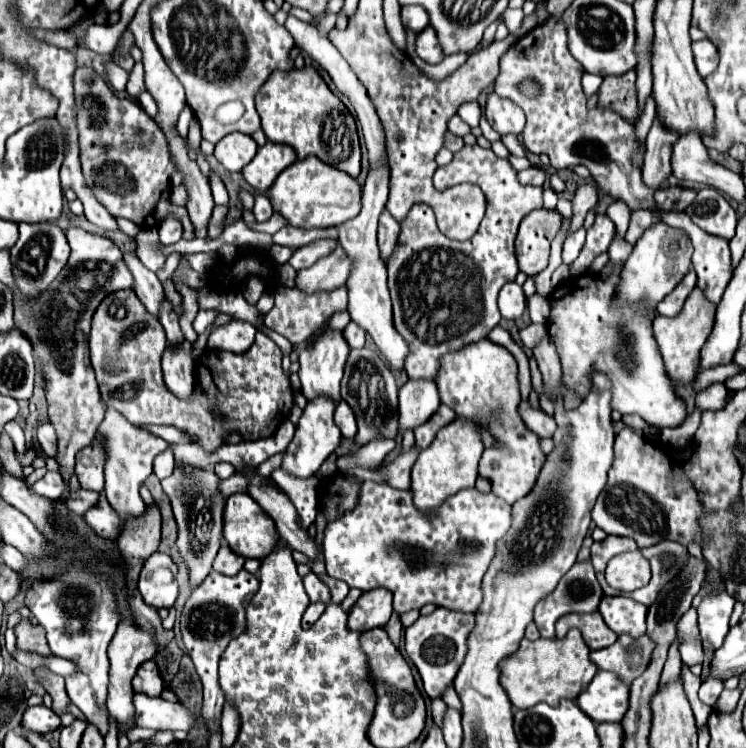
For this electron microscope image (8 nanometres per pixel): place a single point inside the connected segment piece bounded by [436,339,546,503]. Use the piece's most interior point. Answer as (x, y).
(479, 381)

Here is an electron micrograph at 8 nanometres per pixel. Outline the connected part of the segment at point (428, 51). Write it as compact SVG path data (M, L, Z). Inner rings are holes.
M426 27L418 39L416 39L416 53L420 55L420 59L424 59L426 63L440 63L444 59L444 53L442 53L442 47L438 43L438 37L436 37L436 31L432 27Z

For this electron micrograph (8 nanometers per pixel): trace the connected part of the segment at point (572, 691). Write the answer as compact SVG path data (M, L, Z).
M570 629L564 639L522 639L518 649L500 663L500 685L516 709L528 709L542 701L550 707L558 707L562 699L576 699L596 675L598 669L588 655L590 649L586 647L582 633L574 629Z

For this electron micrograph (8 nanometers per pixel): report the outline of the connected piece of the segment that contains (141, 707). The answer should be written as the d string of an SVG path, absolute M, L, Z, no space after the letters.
M134 695L136 707L136 725L162 731L192 731L196 725L196 715L188 711L182 703L172 703L162 697L148 697L148 695Z

